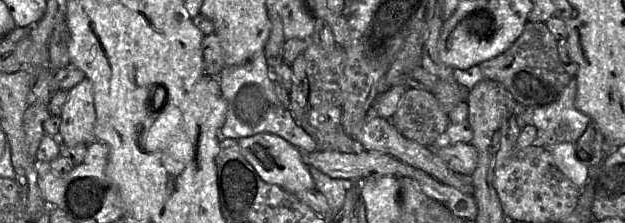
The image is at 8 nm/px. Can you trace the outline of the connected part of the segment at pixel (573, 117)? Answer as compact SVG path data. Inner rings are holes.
M572 78L553 103L534 107L532 124L538 130L535 147L551 148L562 142L576 143L591 119L575 107L577 82Z

